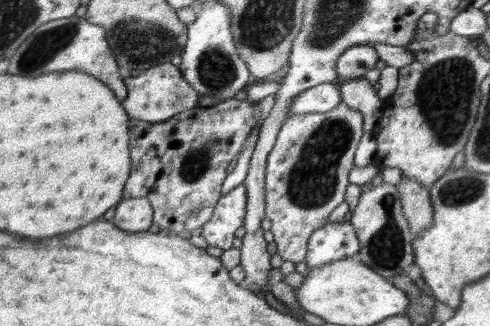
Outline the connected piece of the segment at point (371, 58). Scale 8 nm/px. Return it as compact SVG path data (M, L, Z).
M371 44L355 45L339 56L336 64L337 81L363 77L380 60Z

